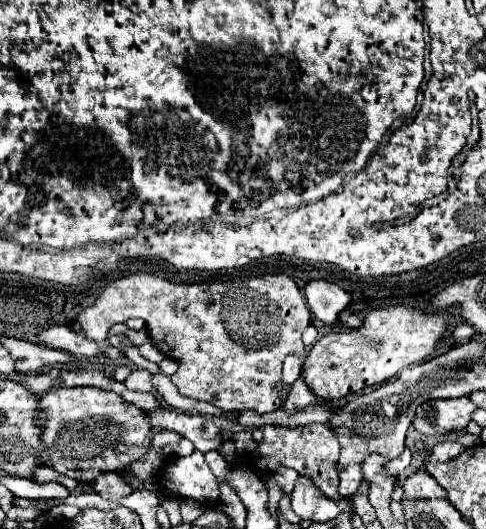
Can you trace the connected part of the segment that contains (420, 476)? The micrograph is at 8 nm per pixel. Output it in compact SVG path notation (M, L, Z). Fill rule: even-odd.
M420 470L406 478L402 500L410 502L410 500L436 500L436 498L446 498L446 492L428 472Z

